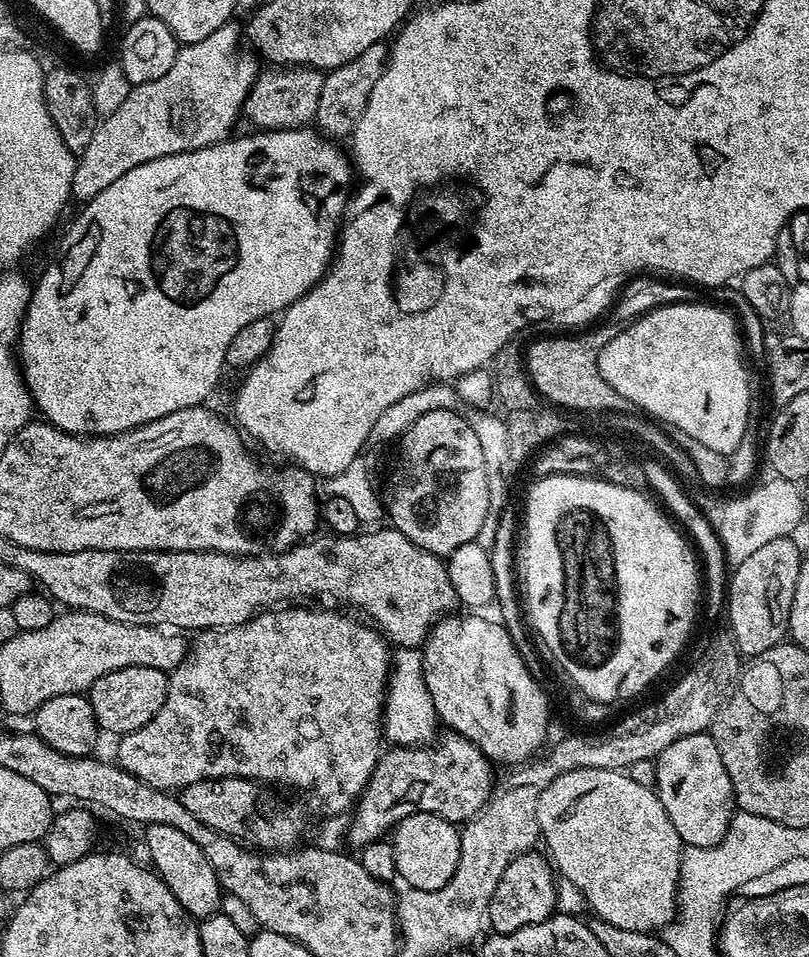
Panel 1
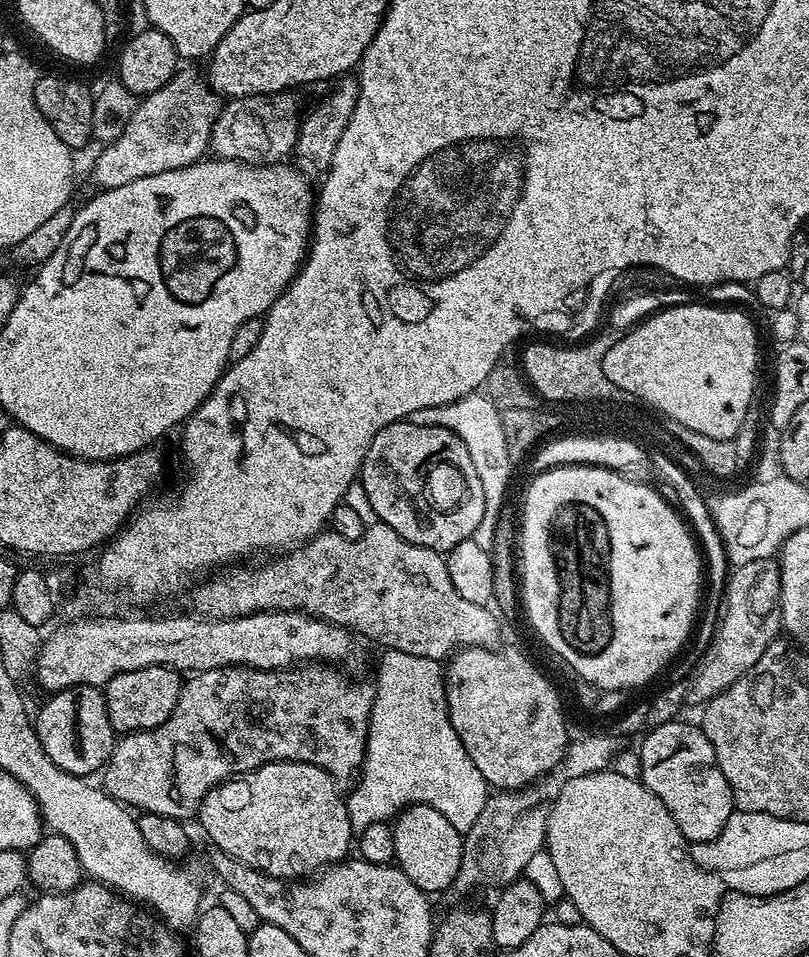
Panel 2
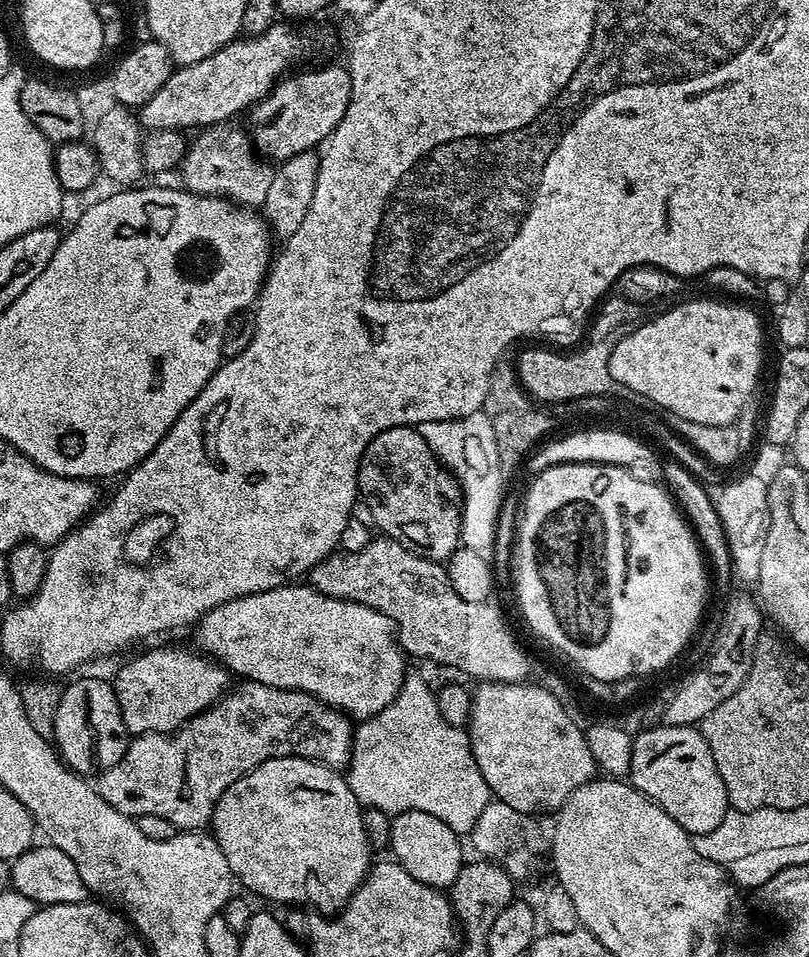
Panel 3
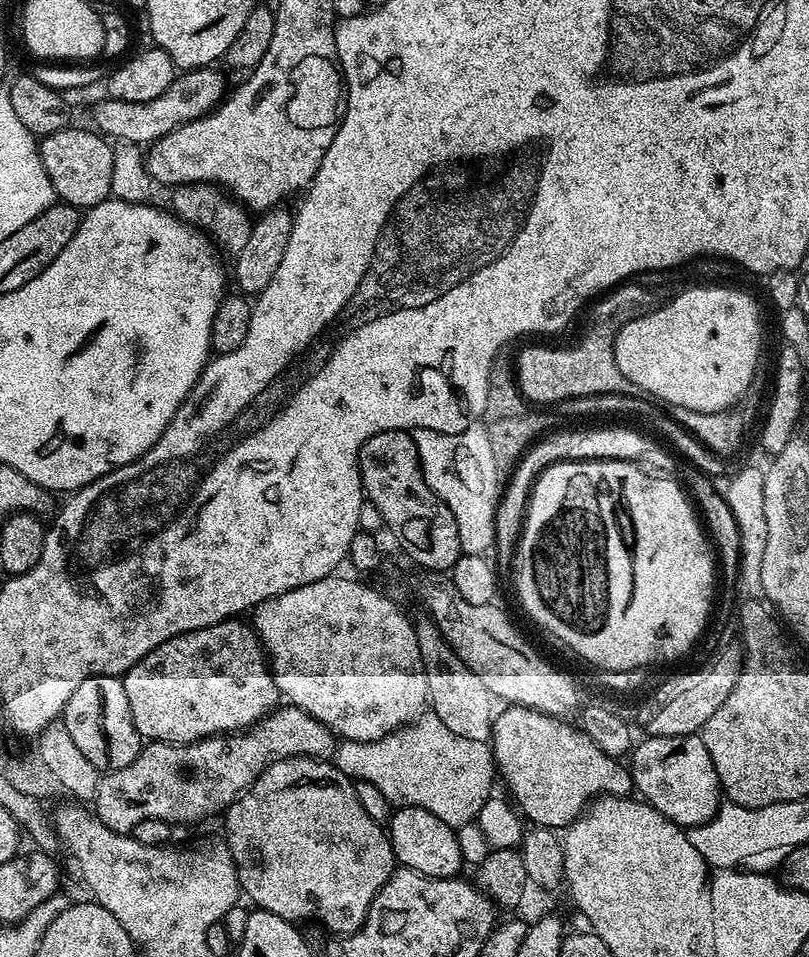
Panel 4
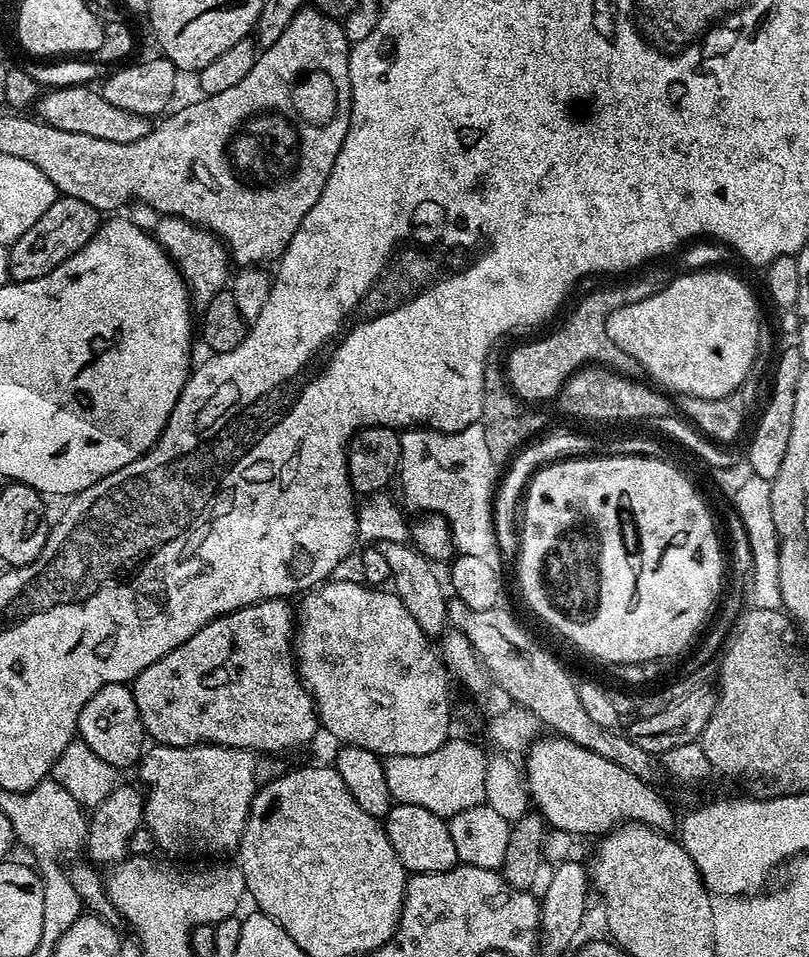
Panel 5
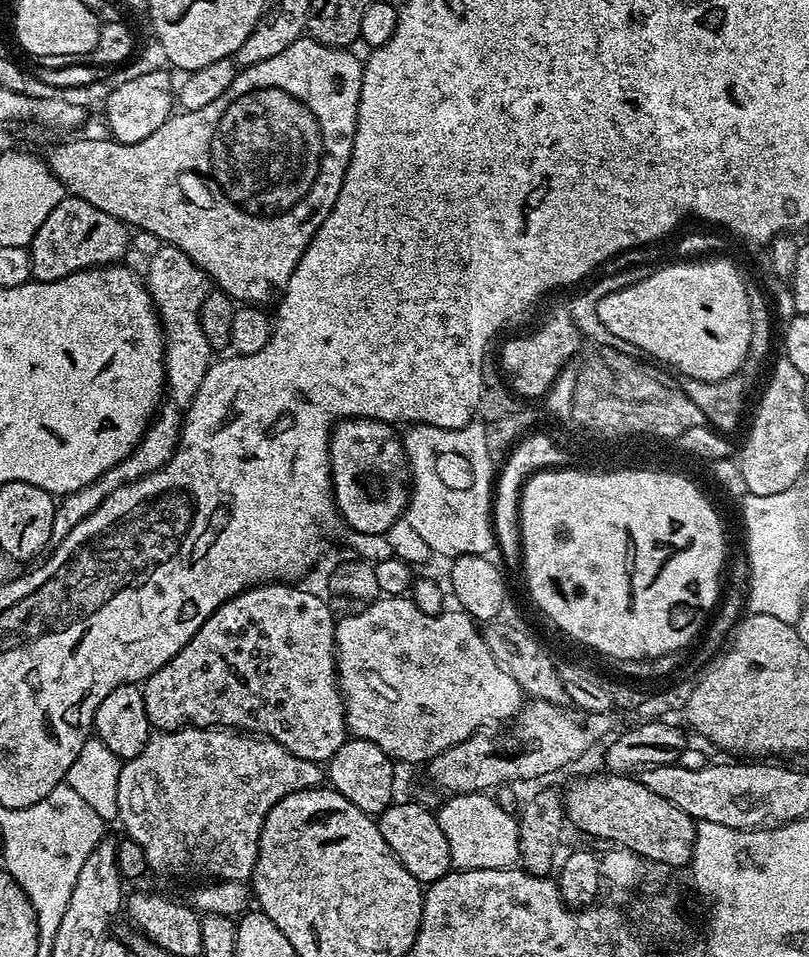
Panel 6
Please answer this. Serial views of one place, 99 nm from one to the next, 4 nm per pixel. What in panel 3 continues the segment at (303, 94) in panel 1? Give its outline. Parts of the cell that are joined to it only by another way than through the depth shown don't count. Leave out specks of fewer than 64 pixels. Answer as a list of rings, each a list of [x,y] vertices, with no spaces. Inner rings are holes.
[[[223,122],[203,129],[197,136],[200,137],[193,144],[191,141],[182,161],[183,187],[189,192],[219,194],[241,206],[263,205],[266,190],[270,190],[274,168],[271,163],[252,153],[254,141],[251,135],[245,129],[243,132],[236,122]]]

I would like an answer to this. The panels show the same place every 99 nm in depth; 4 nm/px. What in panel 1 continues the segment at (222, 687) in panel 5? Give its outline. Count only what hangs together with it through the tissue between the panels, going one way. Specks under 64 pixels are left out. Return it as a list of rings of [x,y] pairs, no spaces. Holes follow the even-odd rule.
[[[126,666],[122,670],[114,670],[110,674],[102,674],[94,686],[87,690],[87,698],[94,710],[94,718],[101,729],[113,732],[116,738],[128,732],[138,730],[162,710],[162,702],[166,702],[169,673],[150,666]]]

